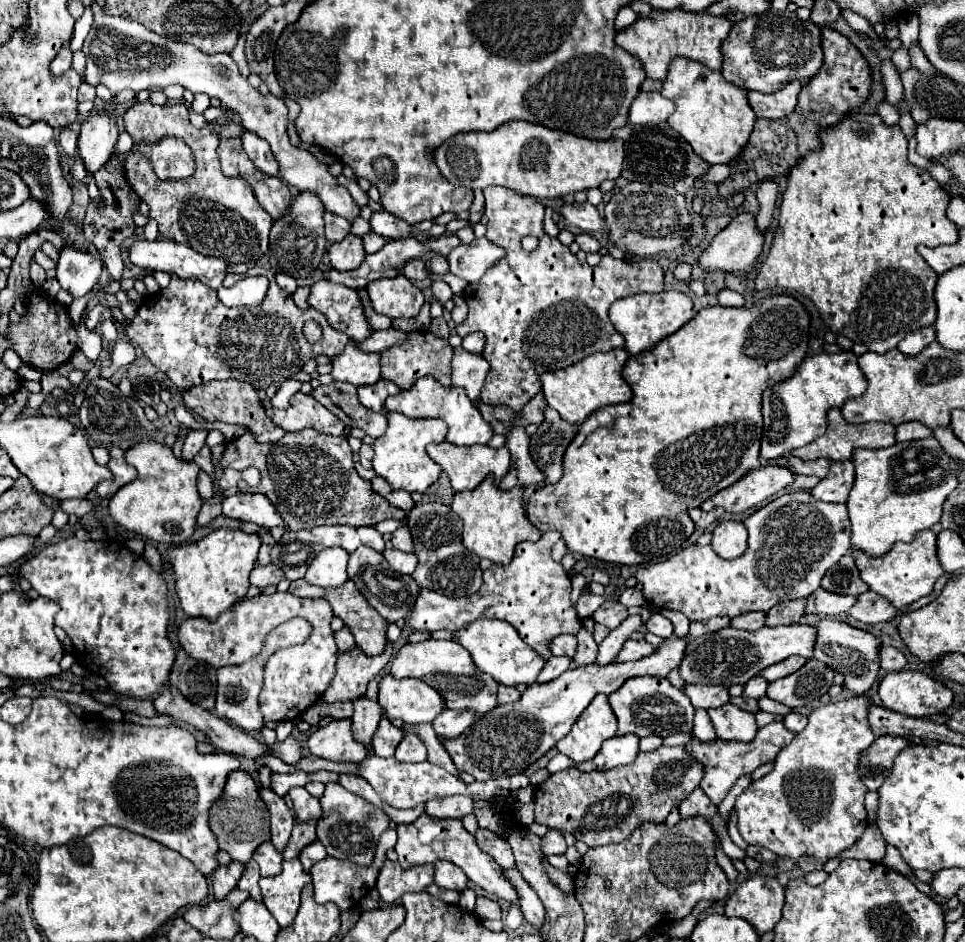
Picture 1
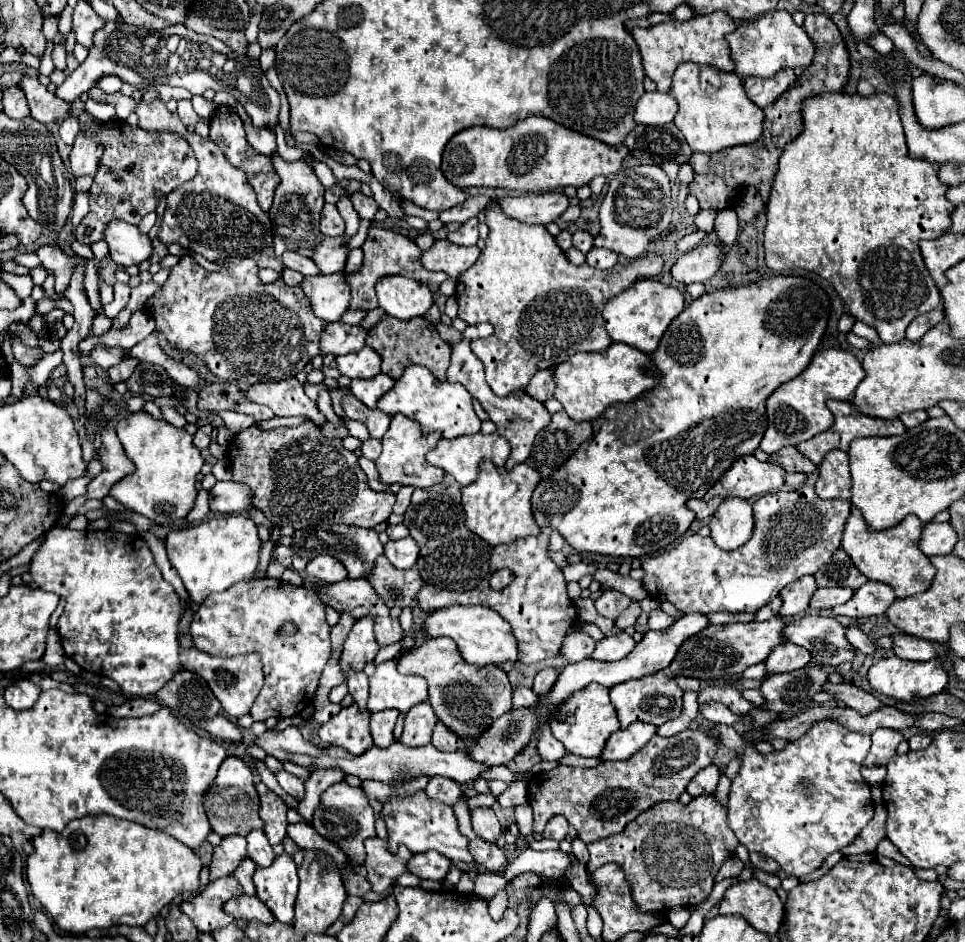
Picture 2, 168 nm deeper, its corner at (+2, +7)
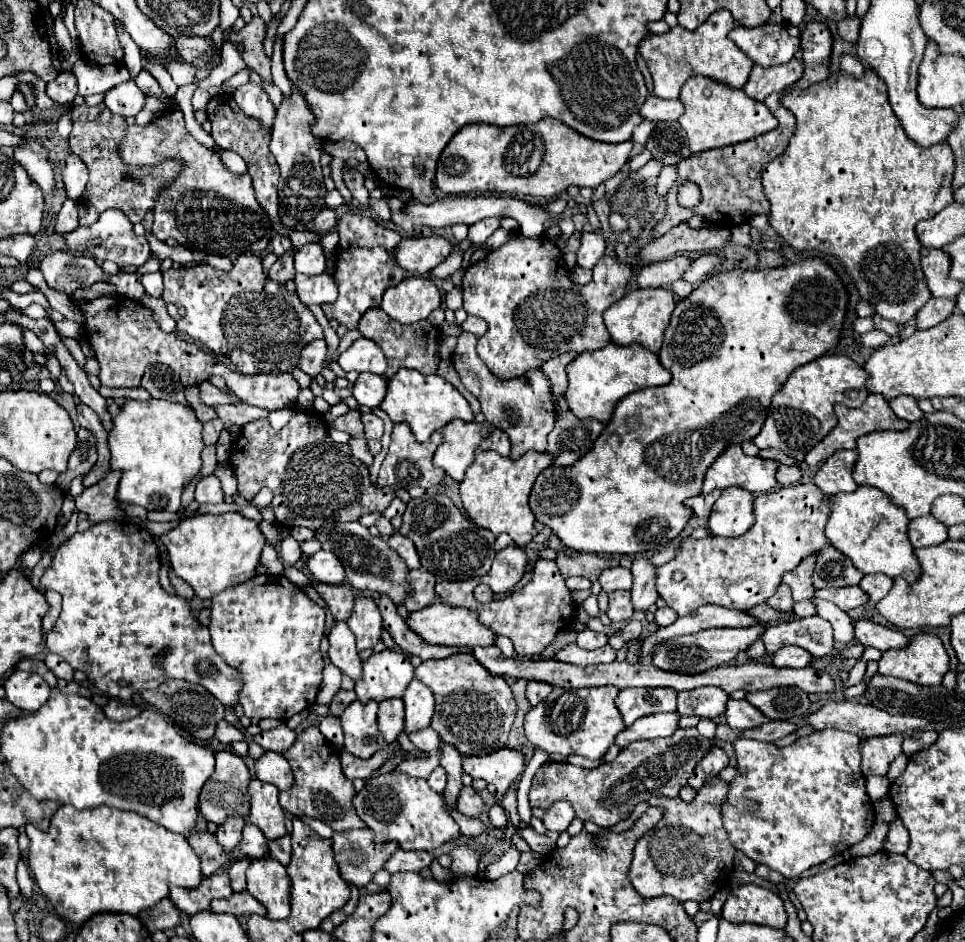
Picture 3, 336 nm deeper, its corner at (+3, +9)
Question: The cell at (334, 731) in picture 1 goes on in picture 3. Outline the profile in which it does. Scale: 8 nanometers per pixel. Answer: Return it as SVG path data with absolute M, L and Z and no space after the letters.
M354 700L340 716L344 730L344 746L350 754L358 758L370 758L374 752L388 746L378 732L376 710L378 704L372 700L366 704Z

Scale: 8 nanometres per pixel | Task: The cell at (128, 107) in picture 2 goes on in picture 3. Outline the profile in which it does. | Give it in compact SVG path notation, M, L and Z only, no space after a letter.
M130 80L130 82L118 84L112 90L108 90L104 94L104 106L112 114L122 114L124 118L130 118L142 110L144 98L146 96L140 92L140 88Z

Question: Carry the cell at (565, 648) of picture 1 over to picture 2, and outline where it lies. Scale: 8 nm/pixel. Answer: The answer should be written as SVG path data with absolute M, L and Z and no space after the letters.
M571 632L565 636L565 642L563 642L563 648L561 648L561 654L569 660L569 662L581 662L585 658L589 658L595 650L595 640L585 634L585 632Z

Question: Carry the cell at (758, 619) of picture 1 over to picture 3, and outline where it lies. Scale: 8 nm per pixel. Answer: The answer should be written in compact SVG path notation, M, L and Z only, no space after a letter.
M780 584L780 588L776 590L776 594L768 600L768 606L772 606L774 610L778 612L792 612L792 606L794 606L794 600L790 596L790 588L786 584Z

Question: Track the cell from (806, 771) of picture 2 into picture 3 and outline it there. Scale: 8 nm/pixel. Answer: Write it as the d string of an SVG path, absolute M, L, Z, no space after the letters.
M818 730L798 738L786 748L776 748L758 740L734 742L738 766L722 804L722 820L730 842L750 856L756 864L766 864L784 878L800 878L812 866L818 866L838 852L848 850L872 830L874 808L866 794L866 778L860 770L860 738L842 730Z

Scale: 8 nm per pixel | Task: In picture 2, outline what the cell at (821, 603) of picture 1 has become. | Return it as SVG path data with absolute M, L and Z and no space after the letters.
M824 587L817 588L817 592L811 598L811 608L813 610L823 610L823 608L833 608L837 604L845 604L853 596L853 590L847 587Z

